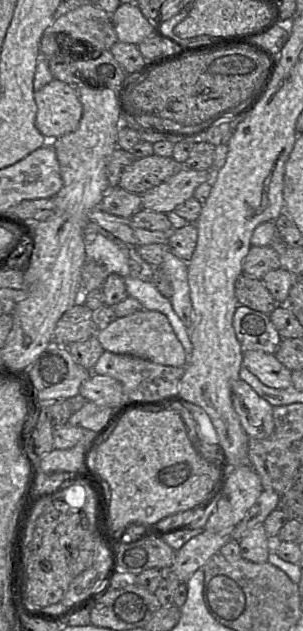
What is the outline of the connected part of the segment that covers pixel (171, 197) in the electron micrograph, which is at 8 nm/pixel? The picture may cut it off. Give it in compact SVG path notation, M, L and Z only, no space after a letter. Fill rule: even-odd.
M182 168L160 185L141 194L141 207L145 210L167 214L193 197L195 189L202 183L211 182L211 170L189 170Z

